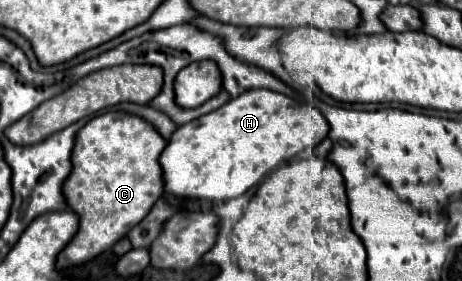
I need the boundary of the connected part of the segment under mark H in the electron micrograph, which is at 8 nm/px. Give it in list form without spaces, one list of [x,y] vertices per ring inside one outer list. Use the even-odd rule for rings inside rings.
[[[265,88],[247,90],[241,96],[231,98],[221,108],[179,126],[171,134],[163,154],[159,156],[165,194],[171,194],[175,198],[195,198],[195,200],[209,200],[209,202],[237,198],[245,194],[251,186],[255,186],[277,164],[297,156],[305,148],[317,146],[327,136],[327,130],[329,130],[327,120],[317,108],[299,104],[279,92],[271,92]]]

